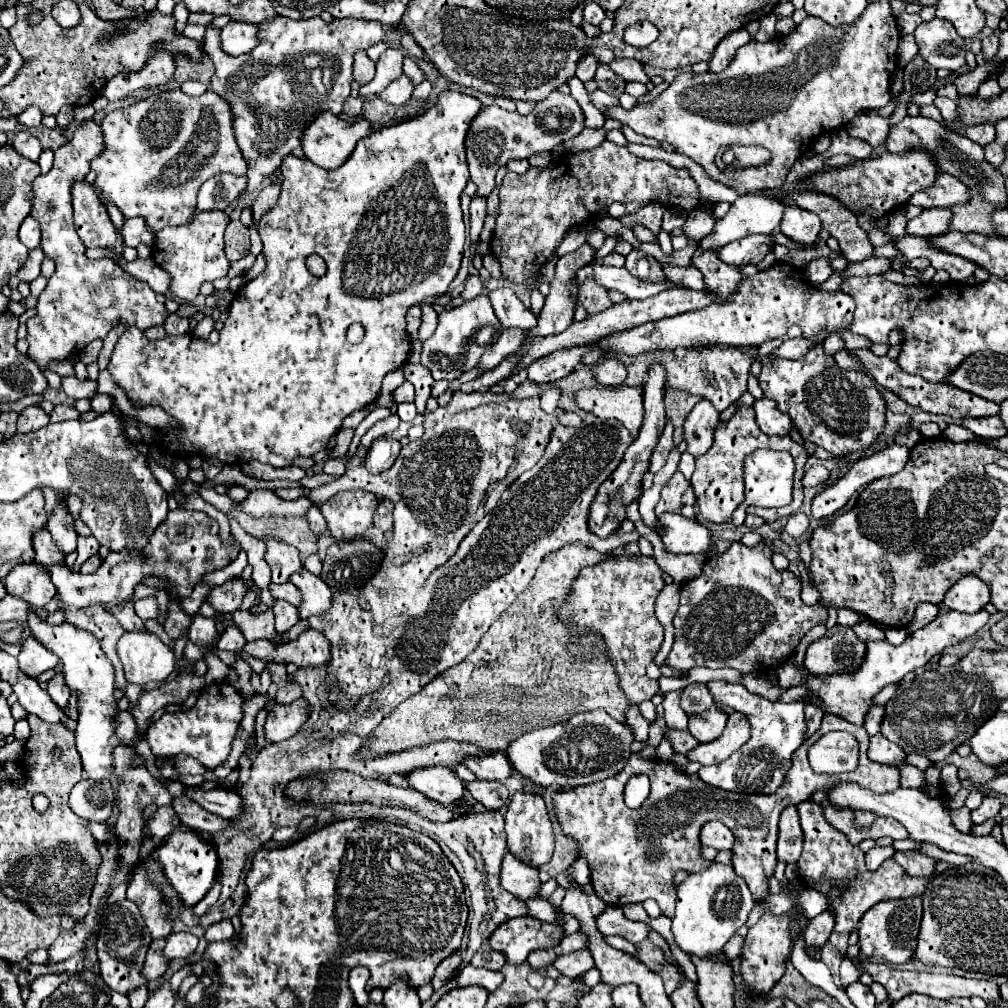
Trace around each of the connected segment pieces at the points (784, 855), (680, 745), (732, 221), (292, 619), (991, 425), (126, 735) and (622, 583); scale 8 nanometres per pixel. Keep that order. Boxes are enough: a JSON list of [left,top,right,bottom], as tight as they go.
[[778,806,804,864],[664,728,698,754],[700,192,788,250],[274,600,300,632],[960,416,1004,438],[116,710,136,746],[560,556,664,704]]

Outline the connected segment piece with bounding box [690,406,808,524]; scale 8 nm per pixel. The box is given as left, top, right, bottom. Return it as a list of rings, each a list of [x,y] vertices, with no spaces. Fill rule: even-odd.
[[[740,406],[734,416],[728,420],[728,422],[720,422],[716,426],[716,432],[714,432],[714,444],[712,448],[696,458],[696,470],[690,478],[690,484],[692,484],[692,490],[696,494],[696,502],[698,502],[698,508],[700,508],[700,514],[702,518],[710,520],[710,522],[716,522],[716,524],[722,524],[722,522],[730,522],[732,520],[732,512],[744,502],[744,460],[746,456],[750,456],[752,452],[756,450],[788,450],[796,462],[796,472],[794,472],[794,500],[784,506],[784,508],[756,508],[756,506],[748,506],[746,512],[748,514],[756,514],[756,516],[762,516],[768,524],[778,520],[778,516],[792,516],[800,504],[802,504],[802,476],[804,476],[804,464],[808,460],[808,452],[804,448],[804,444],[798,444],[794,442],[790,436],[768,436],[764,434],[758,424],[756,424],[756,416],[754,416],[754,410],[748,408],[748,406]]]

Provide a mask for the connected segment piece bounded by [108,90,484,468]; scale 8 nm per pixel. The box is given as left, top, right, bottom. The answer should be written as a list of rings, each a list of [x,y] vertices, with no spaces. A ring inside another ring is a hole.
[[[452,90],[440,92],[434,106],[430,106],[422,114],[408,118],[408,120],[394,124],[394,126],[384,126],[384,128],[372,132],[370,136],[362,138],[356,144],[356,150],[352,152],[352,156],[336,170],[324,170],[324,168],[312,164],[310,160],[300,160],[300,158],[288,154],[280,166],[282,176],[284,176],[280,198],[278,198],[276,206],[270,208],[256,226],[258,234],[262,238],[262,244],[264,244],[262,254],[266,256],[266,270],[234,294],[234,300],[230,304],[230,316],[224,322],[224,327],[219,332],[219,340],[216,344],[200,340],[192,334],[180,334],[180,336],[166,334],[162,340],[150,340],[144,336],[144,332],[140,328],[126,326],[126,332],[116,342],[112,360],[108,364],[108,372],[112,374],[112,380],[128,394],[128,400],[132,402],[134,408],[158,404],[164,408],[164,412],[168,412],[176,420],[176,428],[164,430],[164,432],[156,430],[156,444],[164,452],[178,454],[180,444],[182,444],[182,460],[190,460],[192,456],[218,458],[222,464],[230,464],[230,466],[240,466],[248,460],[258,460],[258,462],[270,464],[274,468],[288,468],[294,464],[296,458],[300,458],[300,456],[312,458],[316,452],[326,448],[330,438],[338,432],[338,428],[342,426],[342,420],[346,416],[350,416],[356,410],[366,408],[368,404],[372,404],[376,400],[380,386],[382,386],[382,378],[388,372],[396,370],[400,364],[404,364],[410,356],[412,344],[410,344],[410,340],[404,340],[404,328],[406,328],[404,316],[406,316],[408,308],[422,304],[432,296],[442,296],[448,290],[450,282],[454,280],[454,276],[460,268],[464,238],[466,238],[464,236],[462,210],[460,210],[460,194],[466,188],[466,182],[470,178],[464,142],[466,142],[468,128],[470,128],[472,120],[478,116],[478,112],[482,108],[484,108],[482,102],[474,96],[468,96],[462,92],[452,92]],[[418,170],[426,172],[426,180],[432,186],[432,190],[422,188],[422,192],[418,192]],[[310,254],[318,254],[320,258],[324,258],[328,270],[322,278],[312,276],[306,270],[304,262]],[[312,304],[318,304],[324,308],[318,308],[318,314],[316,314]],[[354,322],[360,322],[366,328],[366,336],[360,344],[350,344],[346,340],[346,330]]]

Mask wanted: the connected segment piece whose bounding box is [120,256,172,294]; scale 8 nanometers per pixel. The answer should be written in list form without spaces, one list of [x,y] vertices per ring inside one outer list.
[[[120,256],[120,266],[122,266],[128,274],[136,276],[138,280],[144,280],[154,292],[158,292],[158,294],[168,294],[170,284],[172,284],[172,276],[170,276],[166,270],[162,270],[152,258],[146,258],[146,260],[136,258],[134,262],[128,262],[124,256]]]

